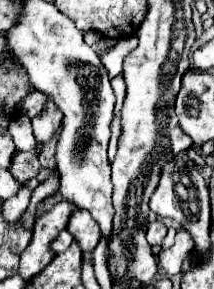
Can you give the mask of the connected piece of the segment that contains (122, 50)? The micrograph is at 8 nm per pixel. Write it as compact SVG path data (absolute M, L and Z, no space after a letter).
M122 39L116 47L106 47L102 53L100 53L100 61L102 65L106 65L106 71L110 75L110 79L114 79L120 71L122 71L122 61L124 57L136 47L136 41L126 41Z

